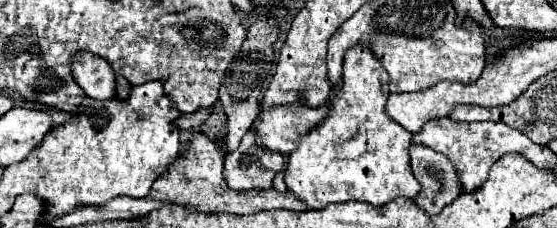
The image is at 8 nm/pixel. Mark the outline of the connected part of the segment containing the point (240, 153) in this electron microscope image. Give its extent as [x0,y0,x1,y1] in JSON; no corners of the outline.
[225,130,285,190]

